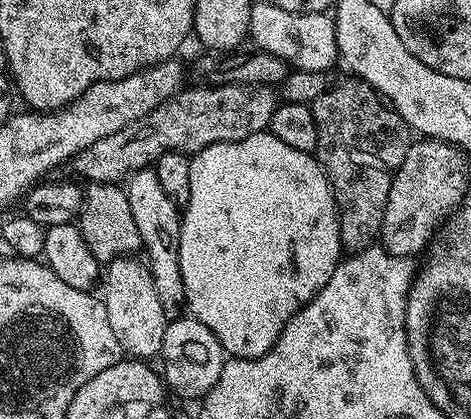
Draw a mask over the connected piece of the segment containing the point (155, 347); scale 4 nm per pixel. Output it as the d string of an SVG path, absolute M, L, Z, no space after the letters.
M136 256L116 257L103 269L103 300L111 331L119 339L122 354L133 359L153 359L160 354L167 318L163 303L159 303L159 294L155 292L153 276L149 273L148 264L137 262Z

